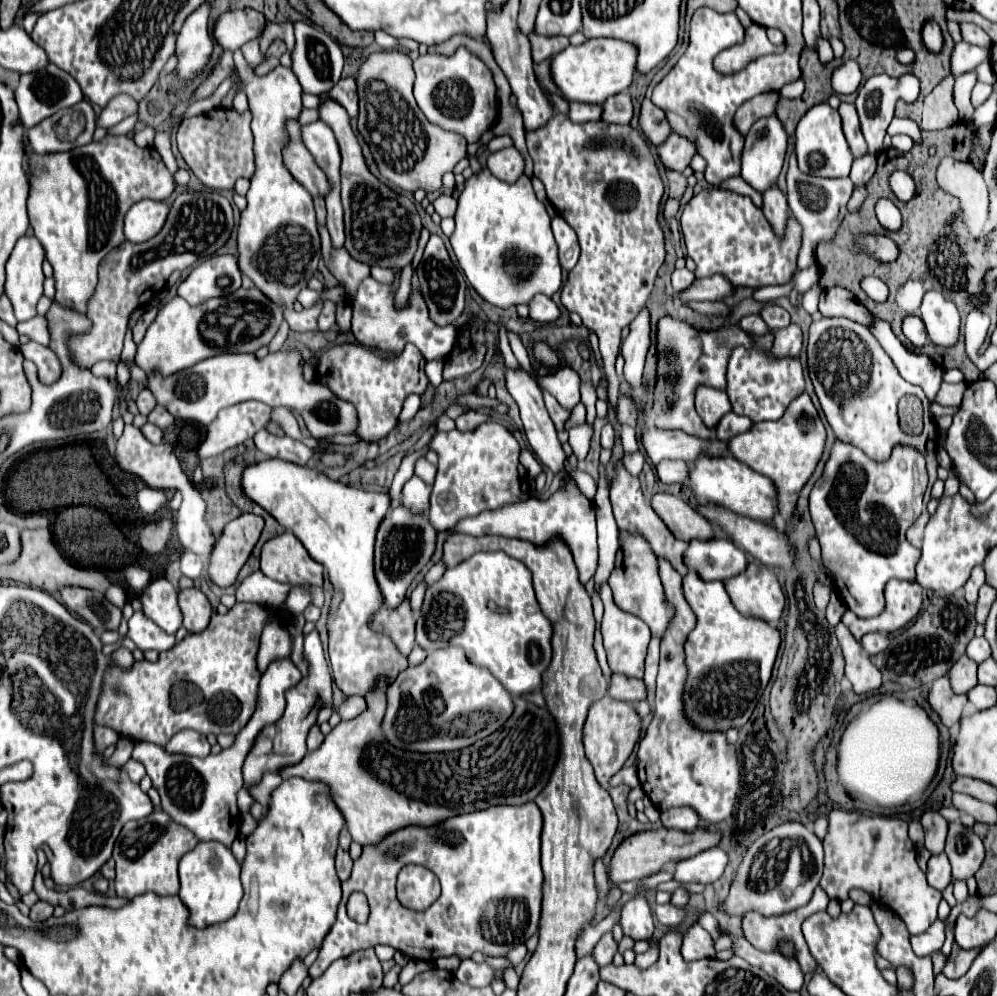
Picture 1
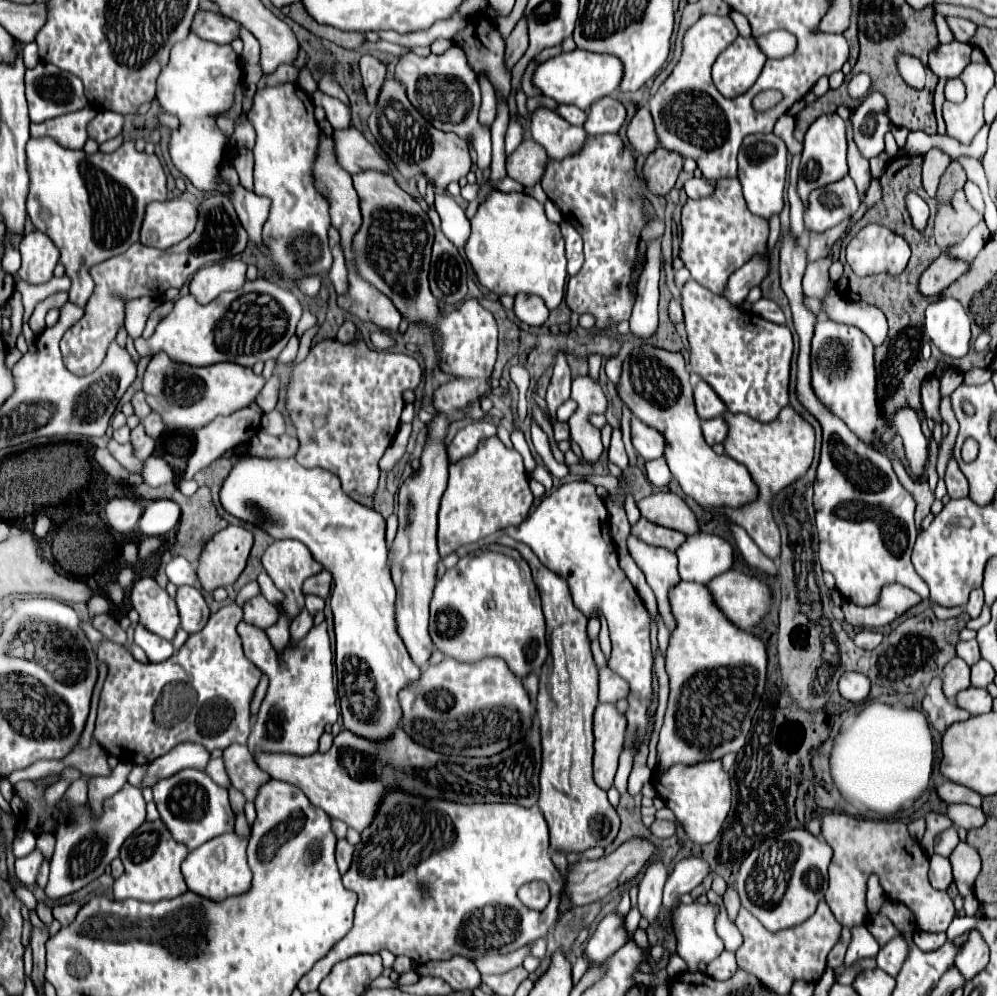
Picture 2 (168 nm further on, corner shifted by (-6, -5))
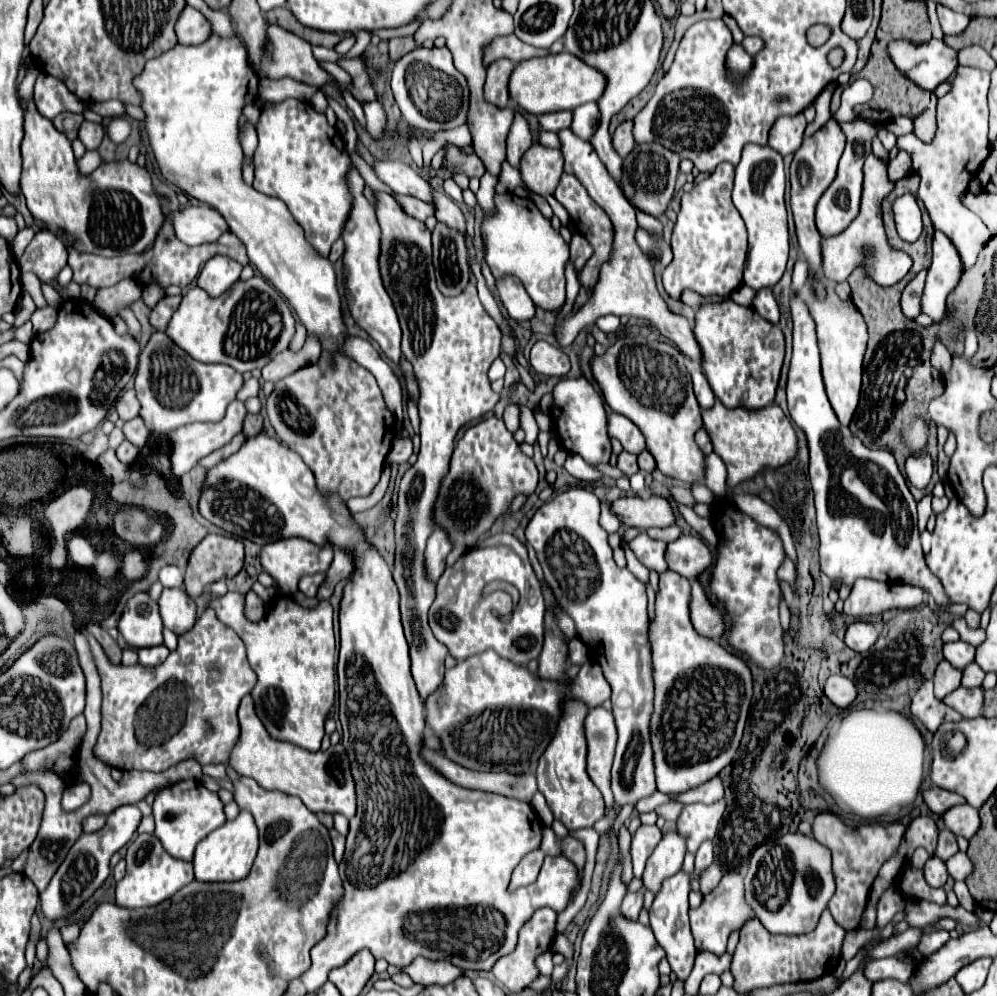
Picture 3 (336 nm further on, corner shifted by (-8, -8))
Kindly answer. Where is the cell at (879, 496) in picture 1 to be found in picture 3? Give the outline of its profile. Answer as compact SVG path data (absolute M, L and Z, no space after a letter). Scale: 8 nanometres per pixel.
M798 294L790 298L790 310L794 320L794 354L786 386L788 410L808 438L810 482L820 532L820 570L840 586L852 586L858 578L888 584L904 582L932 594L938 604L948 604L940 582L924 564L916 500L912 498L894 456L888 450L866 448L852 436L850 428L836 420L820 376L814 320Z

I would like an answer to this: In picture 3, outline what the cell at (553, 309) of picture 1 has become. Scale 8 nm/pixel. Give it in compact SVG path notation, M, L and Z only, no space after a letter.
M502 278L496 282L498 286L498 296L508 310L508 316L516 322L530 322L536 316L536 304L524 290L518 278Z

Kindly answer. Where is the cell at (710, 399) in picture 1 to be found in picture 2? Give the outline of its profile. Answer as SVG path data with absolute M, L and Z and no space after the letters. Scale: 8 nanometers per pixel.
M702 379L696 381L696 385L694 385L694 401L696 401L696 411L698 411L700 419L720 417L726 411L726 405L722 403L722 399Z

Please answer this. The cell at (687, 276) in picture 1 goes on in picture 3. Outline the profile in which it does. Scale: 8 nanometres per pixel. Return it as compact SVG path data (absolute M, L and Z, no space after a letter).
M728 298L718 304L702 304L698 308L694 318L694 338L702 350L702 372L724 406L760 410L774 402L784 362L784 334L780 326L772 326L768 320L760 318L752 306L740 306Z

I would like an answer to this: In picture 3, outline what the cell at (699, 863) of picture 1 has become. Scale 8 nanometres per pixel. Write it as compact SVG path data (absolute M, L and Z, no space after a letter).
M680 870L672 878L664 880L662 890L656 894L654 904L650 908L652 932L654 932L656 940L660 942L660 946L664 948L666 958L672 966L672 972L678 976L678 980L686 980L690 976L692 966L694 966L694 958L696 958L696 948L694 948L694 940L692 940L692 934L690 934L690 922L688 922L690 880L692 880L692 876L684 870Z

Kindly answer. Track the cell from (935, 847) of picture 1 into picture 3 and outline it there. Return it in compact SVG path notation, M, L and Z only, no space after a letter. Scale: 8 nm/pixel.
M948 828L940 830L940 838L938 838L938 848L936 848L936 856L940 860L948 860L950 856L954 856L958 852L958 844L956 844L956 836L952 832L948 832Z

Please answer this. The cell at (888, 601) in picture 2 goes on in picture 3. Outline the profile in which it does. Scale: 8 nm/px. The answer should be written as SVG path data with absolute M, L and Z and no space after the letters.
M856 580L850 596L844 600L844 614L860 618L882 614L886 610L910 610L924 602L924 592L908 584L884 584L876 580Z

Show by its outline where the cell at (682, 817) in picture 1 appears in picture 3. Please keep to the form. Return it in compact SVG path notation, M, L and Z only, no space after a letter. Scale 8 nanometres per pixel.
M640 826L632 838L632 867L636 878L642 878L648 856L654 852L656 844L662 840L658 826Z

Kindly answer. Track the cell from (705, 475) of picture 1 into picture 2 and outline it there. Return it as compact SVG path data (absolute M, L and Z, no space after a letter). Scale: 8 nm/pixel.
M634 341L634 345L626 345L620 351L620 357L622 375L620 385L616 387L618 397L632 411L632 415L664 435L664 459L682 491L702 507L742 507L746 501L754 501L758 497L758 487L750 481L746 467L738 465L728 455L716 455L702 437L702 421L694 409L692 385L688 381L682 353L666 351L644 341Z

